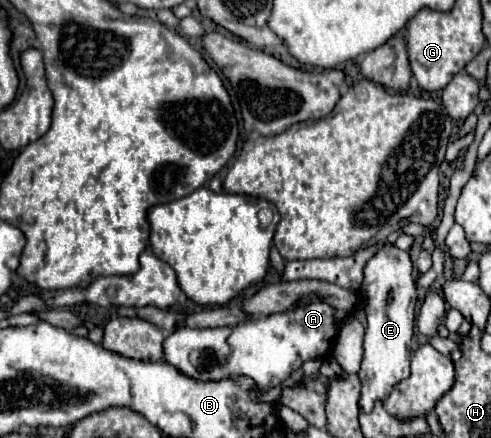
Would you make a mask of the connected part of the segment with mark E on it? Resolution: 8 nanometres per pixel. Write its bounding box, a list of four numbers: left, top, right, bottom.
[361,246,417,410]

